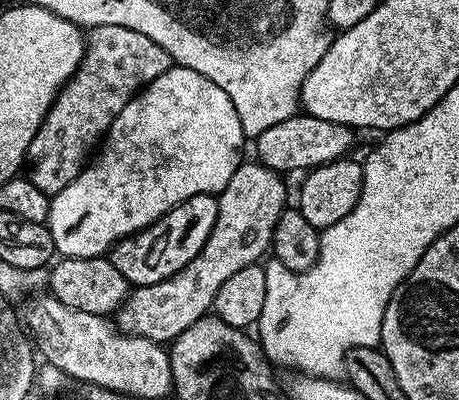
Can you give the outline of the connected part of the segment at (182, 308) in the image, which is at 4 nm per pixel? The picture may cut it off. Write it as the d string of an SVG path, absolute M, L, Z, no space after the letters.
M256 161L242 162L235 169L231 181L217 195L219 213L215 217L215 229L211 229L211 237L207 237L207 245L191 261L191 265L183 265L179 273L167 277L167 281L159 281L155 285L147 285L130 290L129 298L117 308L115 312L115 326L118 331L124 331L127 335L147 337L151 341L162 345L172 344L173 340L183 333L183 329L191 329L195 321L199 321L205 315L213 311L213 302L223 289L224 283L239 269L247 269L247 265L264 260L267 252L273 245L273 234L279 217L287 210L285 203L285 183L278 172L267 169L263 164Z

